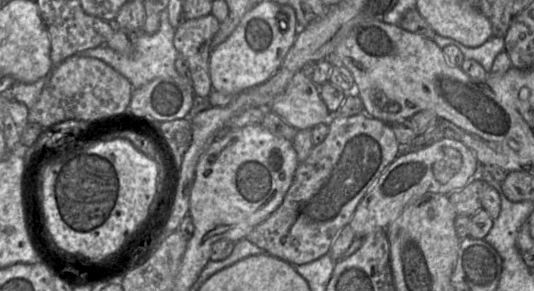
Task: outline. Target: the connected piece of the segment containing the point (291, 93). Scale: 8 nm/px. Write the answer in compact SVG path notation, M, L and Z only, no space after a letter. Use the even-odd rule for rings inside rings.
M302 71L293 76L285 91L274 99L269 109L297 131L313 129L321 123L329 126L332 117L320 97L319 86Z

